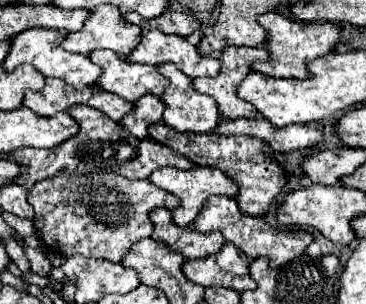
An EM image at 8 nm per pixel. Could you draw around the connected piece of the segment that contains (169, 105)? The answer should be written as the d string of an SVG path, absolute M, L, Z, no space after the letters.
M162 64L158 66L158 72L168 78L168 86L164 90L164 94L160 96L160 100L164 102L164 116L162 122L176 130L176 132L194 132L194 134L204 134L204 132L212 132L218 124L218 106L214 104L214 100L210 100L208 96L194 92L194 88L190 88L190 80L188 76L182 76L182 72L178 72L178 68L174 68L174 64Z

